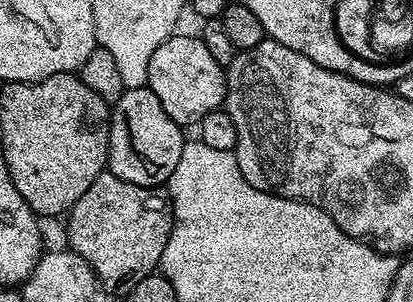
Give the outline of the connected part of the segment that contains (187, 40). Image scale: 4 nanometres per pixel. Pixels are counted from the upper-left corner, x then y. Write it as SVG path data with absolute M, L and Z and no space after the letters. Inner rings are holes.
M196 34L169 36L159 49L155 49L155 57L151 57L149 81L147 86L159 97L159 105L167 109L167 117L182 125L200 124L207 113L218 110L225 101L225 71L211 57L207 45Z

